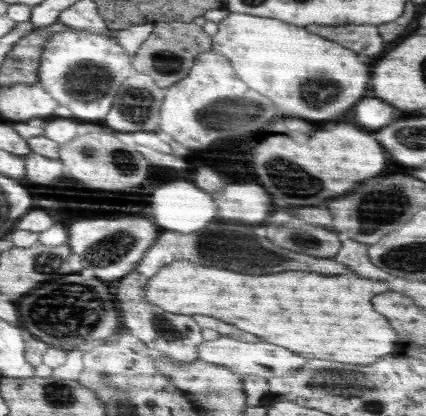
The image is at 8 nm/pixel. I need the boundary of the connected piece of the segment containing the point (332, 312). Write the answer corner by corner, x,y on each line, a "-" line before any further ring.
177,260
161,267
144,286
144,300
165,312
181,315
202,314
228,322
239,330
245,330
265,338
271,344
283,346
297,354
309,354
309,358
337,360
341,365
373,364
398,349
398,336
388,318
375,312
371,298
389,291
385,281
363,278
357,273
339,276
323,276
313,272
281,272
267,276
245,276
233,270
221,270
215,266
197,266
193,262

